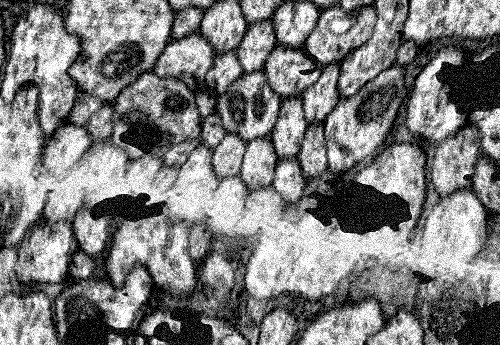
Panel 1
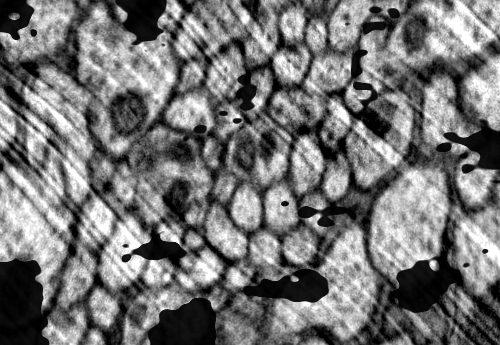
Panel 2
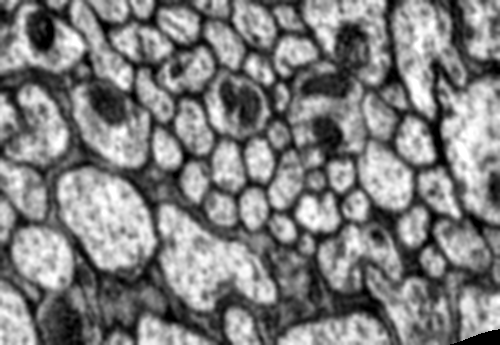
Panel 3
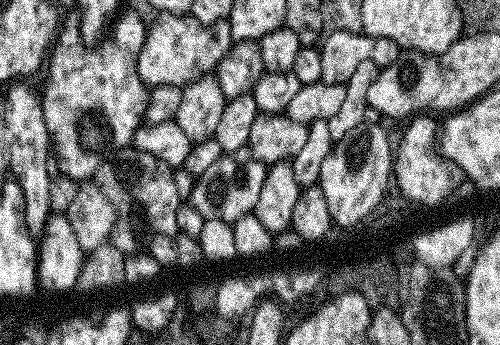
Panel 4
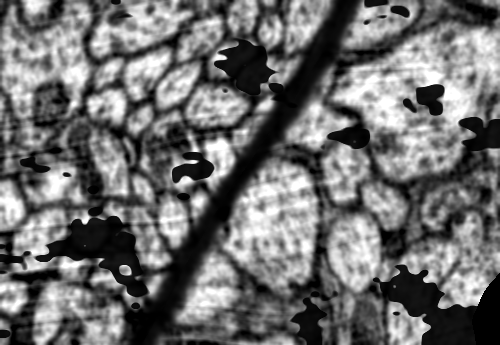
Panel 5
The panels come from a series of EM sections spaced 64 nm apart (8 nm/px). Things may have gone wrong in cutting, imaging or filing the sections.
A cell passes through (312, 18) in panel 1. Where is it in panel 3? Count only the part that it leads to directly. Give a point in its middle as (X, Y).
(182, 25)

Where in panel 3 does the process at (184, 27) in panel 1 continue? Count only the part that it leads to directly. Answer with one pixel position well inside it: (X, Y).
(286, 17)

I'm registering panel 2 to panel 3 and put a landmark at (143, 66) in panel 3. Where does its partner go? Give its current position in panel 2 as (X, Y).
(335, 96)

